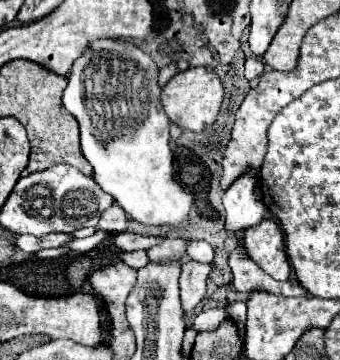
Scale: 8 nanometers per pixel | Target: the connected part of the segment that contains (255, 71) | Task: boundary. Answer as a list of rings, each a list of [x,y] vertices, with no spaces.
[[[247,58],[245,60],[245,78],[255,80],[263,74],[263,62],[259,58]]]

